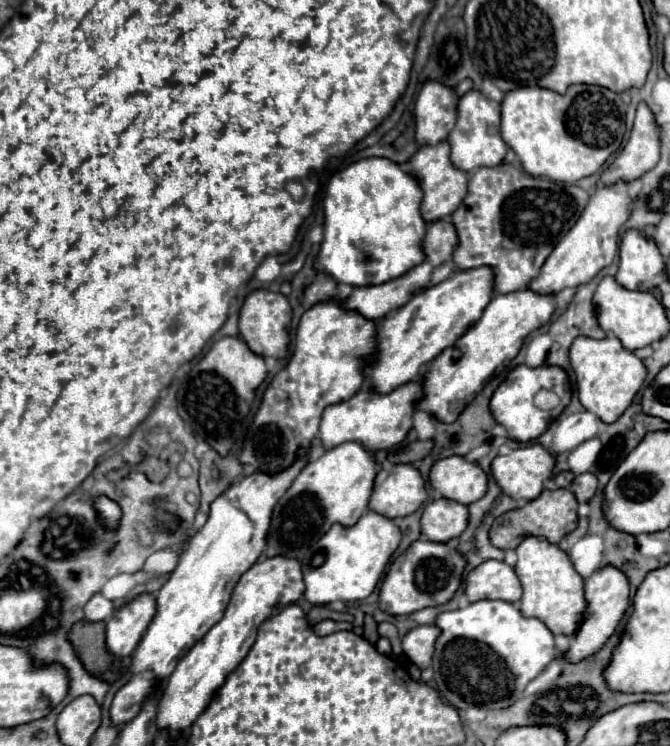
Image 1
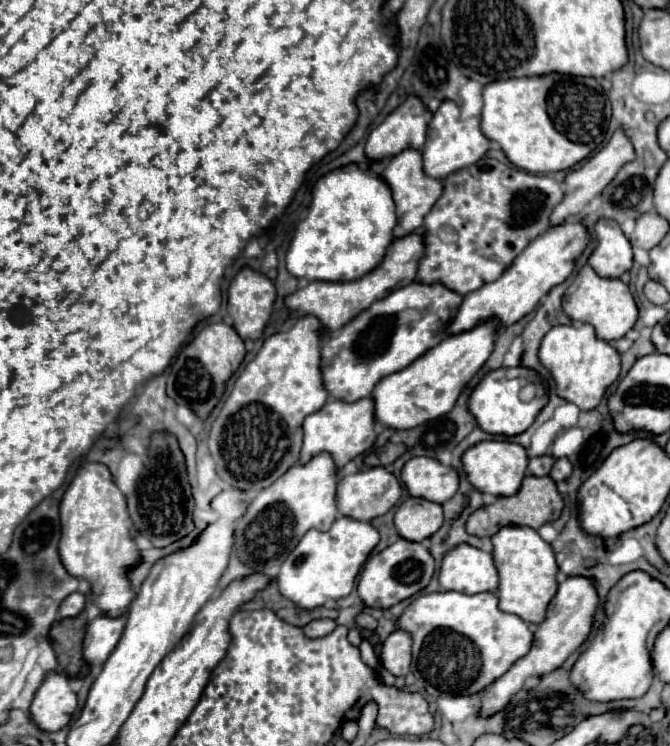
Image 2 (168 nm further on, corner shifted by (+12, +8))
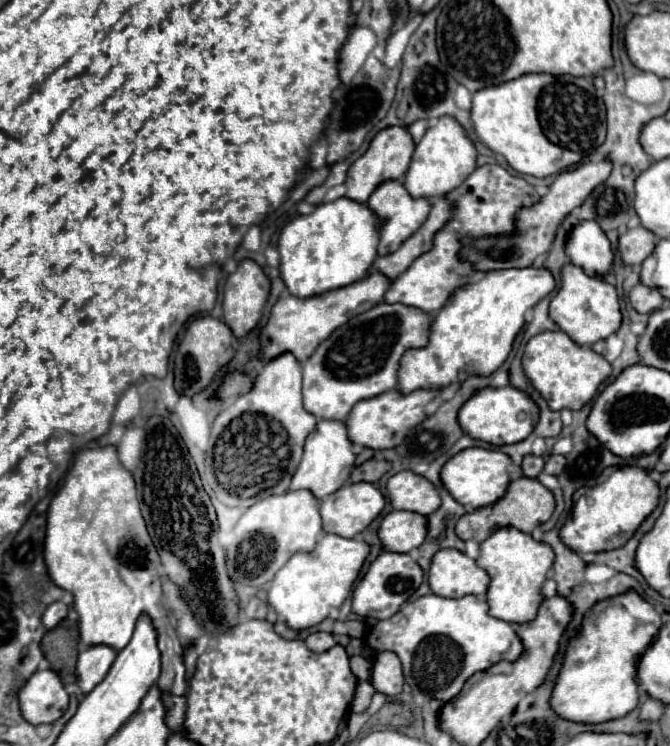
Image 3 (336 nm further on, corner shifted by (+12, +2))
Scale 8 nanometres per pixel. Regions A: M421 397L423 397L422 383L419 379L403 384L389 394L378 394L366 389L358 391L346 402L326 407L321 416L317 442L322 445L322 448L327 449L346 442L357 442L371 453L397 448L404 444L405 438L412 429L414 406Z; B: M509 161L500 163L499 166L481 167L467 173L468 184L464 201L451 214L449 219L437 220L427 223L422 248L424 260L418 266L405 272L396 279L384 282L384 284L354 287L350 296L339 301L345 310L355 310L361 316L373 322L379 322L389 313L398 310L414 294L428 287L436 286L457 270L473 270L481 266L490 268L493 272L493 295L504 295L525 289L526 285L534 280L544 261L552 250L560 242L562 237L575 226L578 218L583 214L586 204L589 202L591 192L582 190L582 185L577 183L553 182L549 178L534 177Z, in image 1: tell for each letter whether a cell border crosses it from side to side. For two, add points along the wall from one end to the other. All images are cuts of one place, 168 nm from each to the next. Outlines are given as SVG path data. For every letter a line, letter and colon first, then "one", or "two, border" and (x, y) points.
A: one
B: two, border (449, 219), (457, 236), (457, 242), (451, 253), (451, 259), (455, 268)

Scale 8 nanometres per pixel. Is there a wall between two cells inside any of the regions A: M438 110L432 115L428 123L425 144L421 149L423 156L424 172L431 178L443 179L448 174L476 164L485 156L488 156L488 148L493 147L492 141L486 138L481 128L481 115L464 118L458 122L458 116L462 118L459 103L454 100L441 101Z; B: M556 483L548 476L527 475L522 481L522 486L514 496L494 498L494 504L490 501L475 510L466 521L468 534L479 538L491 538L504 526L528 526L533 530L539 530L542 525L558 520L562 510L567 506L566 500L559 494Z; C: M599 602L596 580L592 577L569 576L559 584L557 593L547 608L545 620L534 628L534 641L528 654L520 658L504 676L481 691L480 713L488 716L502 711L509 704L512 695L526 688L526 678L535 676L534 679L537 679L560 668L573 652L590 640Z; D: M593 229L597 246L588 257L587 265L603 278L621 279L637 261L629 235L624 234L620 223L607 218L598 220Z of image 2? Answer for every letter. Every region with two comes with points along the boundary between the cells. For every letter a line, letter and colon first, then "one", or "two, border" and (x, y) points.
A: one
B: one
C: one
D: one

